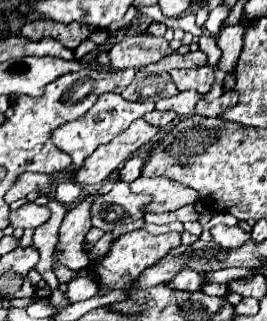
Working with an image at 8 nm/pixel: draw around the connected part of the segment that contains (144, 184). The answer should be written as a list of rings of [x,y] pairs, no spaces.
[[[140,176],[130,184],[130,190],[134,194],[150,194],[154,198],[148,212],[174,212],[198,200],[198,192],[164,176],[158,178]]]

